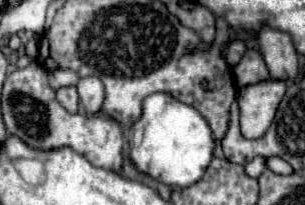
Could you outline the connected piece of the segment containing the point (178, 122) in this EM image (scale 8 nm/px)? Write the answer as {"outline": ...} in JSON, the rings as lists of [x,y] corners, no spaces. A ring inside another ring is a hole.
{"outline":[[[155,92],[143,100],[143,116],[131,126],[129,140],[131,160],[135,166],[155,180],[177,188],[185,188],[201,180],[215,156],[215,138],[207,120],[193,106],[183,104],[165,92]],[[137,130],[141,132],[139,142],[133,138]]]}

